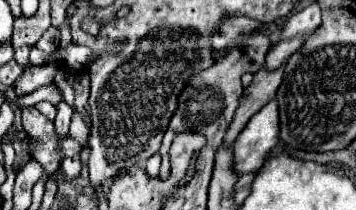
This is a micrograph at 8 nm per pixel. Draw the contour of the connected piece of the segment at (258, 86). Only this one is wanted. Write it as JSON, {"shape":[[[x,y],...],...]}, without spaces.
{"shape":[[[283,67],[277,69],[277,71],[265,71],[265,69],[259,69],[255,75],[253,75],[253,83],[245,89],[243,97],[241,97],[241,103],[233,115],[233,121],[229,125],[229,131],[225,133],[225,147],[231,147],[237,139],[237,135],[241,133],[241,129],[249,123],[249,119],[265,105],[269,103],[271,99],[275,99],[275,91],[277,87],[281,85],[281,79],[283,79]]]}

